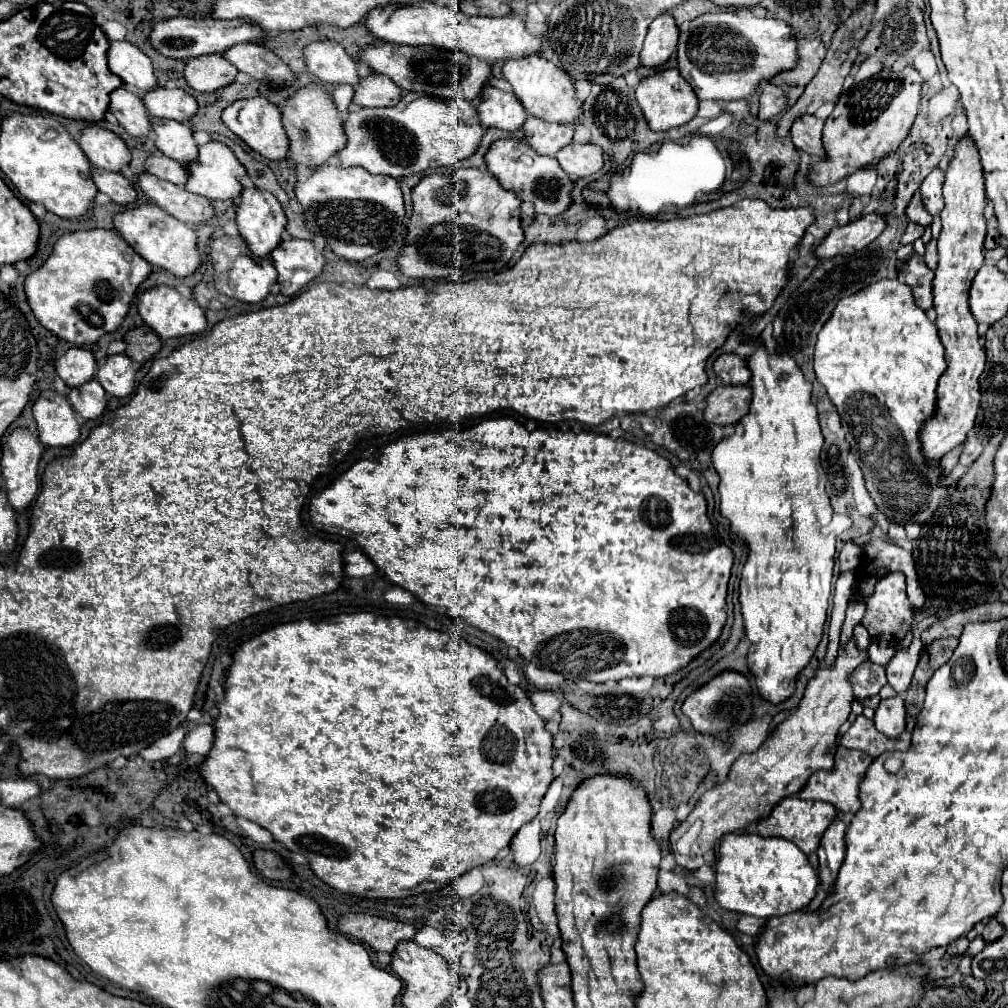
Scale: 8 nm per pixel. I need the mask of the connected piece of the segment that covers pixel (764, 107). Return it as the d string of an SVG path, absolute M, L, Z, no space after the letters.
M766 83L764 89L762 89L762 95L760 95L760 113L758 113L758 117L760 119L774 119L786 107L788 107L786 93L780 87L776 87L772 83Z

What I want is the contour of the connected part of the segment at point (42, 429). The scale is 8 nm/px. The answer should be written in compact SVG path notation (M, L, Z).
M44 391L32 407L40 443L46 447L70 447L80 437L76 413L66 397L56 391Z

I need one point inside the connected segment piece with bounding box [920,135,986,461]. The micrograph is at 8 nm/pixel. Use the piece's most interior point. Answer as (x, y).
(961, 244)

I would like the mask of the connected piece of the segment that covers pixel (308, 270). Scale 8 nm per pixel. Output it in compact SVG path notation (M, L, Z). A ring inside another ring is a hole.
M306 239L282 241L272 253L272 261L278 271L280 293L286 297L300 293L310 281L314 281L322 273L326 265L324 253Z

